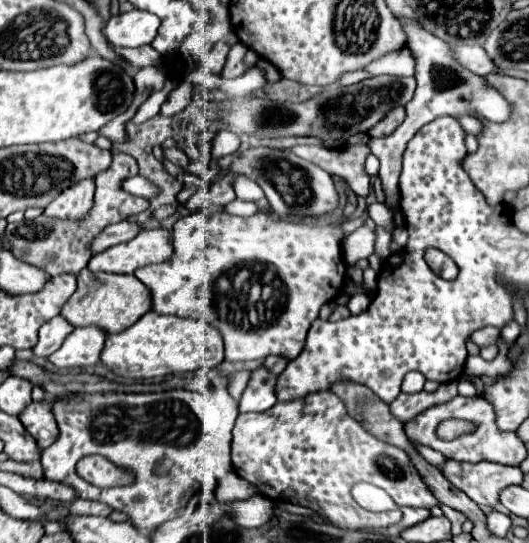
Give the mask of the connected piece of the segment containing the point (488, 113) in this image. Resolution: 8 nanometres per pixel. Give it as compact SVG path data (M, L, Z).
M401 20L405 32L407 32L407 48L415 52L415 64L417 64L417 90L413 100L405 106L407 108L407 118L405 122L389 136L383 138L371 138L369 140L369 148L371 152L379 158L381 162L381 184L383 188L389 192L389 196L395 192L397 184L399 184L399 174L401 174L401 160L403 160L403 150L407 146L407 142L419 132L421 126L425 126L427 122L439 118L439 116L473 116L479 114L491 122L505 122L511 116L511 106L509 102L495 90L489 88L483 80L483 76L475 76L473 72L469 72L467 68L463 68L457 60L453 60L453 54L449 50L449 46L435 38L431 32Z

